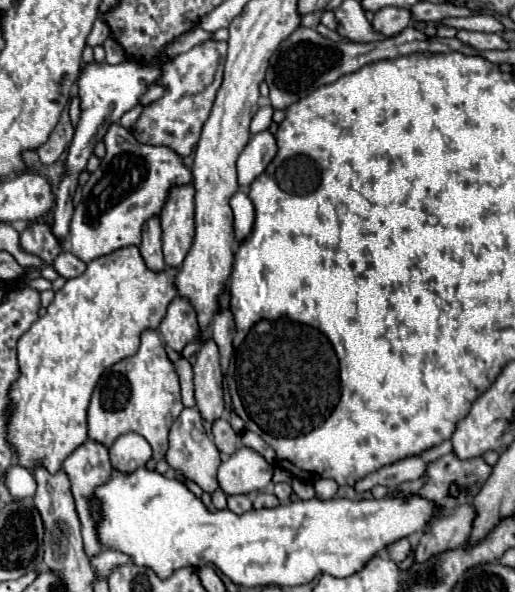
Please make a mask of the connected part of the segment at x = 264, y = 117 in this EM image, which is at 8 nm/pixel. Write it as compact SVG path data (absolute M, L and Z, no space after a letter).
M270 105L260 107L252 118L250 132L256 134L268 129L272 123L273 113L274 109Z

